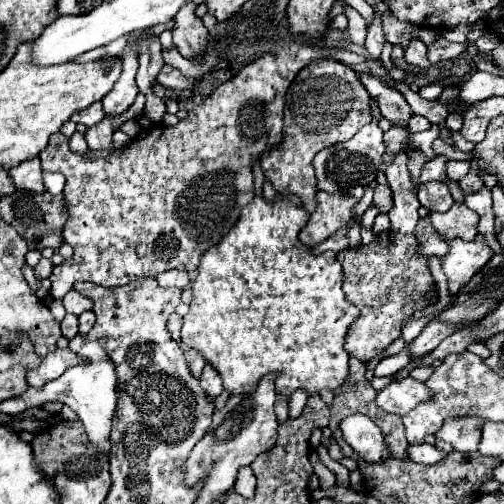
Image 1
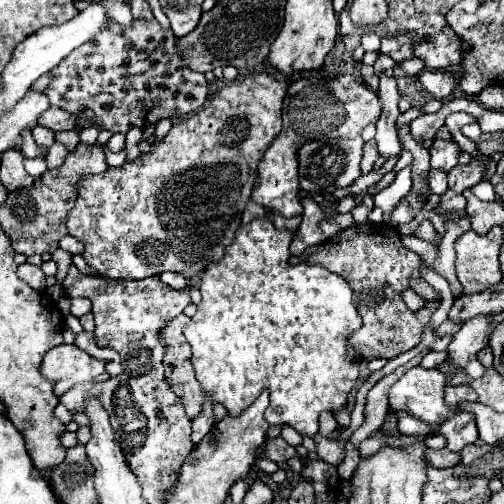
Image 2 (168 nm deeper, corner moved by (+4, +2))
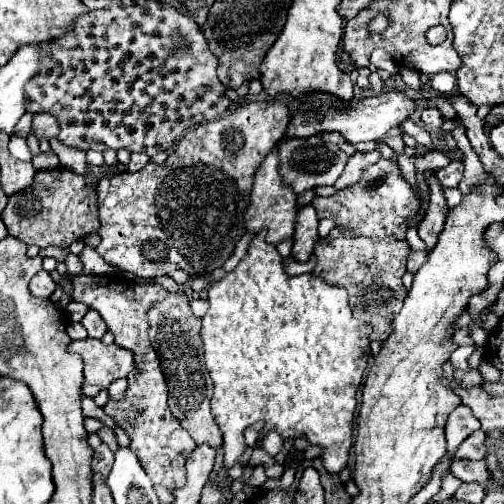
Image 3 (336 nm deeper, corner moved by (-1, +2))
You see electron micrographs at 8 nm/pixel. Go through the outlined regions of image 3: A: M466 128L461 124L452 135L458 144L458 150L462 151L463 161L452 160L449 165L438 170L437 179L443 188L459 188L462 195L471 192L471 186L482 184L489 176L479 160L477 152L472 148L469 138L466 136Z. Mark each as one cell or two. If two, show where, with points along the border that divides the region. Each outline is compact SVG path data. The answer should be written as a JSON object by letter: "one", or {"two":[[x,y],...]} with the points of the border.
{"A":{"two":[[462,161],[463,173],[458,186]]}}

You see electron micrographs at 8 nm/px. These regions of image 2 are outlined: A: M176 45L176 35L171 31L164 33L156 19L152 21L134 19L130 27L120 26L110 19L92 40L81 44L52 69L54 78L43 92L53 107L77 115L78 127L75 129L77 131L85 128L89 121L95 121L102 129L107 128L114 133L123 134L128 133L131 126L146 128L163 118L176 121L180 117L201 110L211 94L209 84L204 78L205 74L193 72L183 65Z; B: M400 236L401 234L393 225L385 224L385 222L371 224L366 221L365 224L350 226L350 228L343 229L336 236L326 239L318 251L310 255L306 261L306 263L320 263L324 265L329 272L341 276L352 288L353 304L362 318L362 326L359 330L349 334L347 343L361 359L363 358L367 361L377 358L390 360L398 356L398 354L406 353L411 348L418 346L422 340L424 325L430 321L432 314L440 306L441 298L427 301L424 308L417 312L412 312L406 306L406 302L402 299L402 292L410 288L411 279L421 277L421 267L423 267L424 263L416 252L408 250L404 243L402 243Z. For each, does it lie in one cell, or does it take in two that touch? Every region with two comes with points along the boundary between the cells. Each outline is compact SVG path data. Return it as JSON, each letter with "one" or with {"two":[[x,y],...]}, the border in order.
{"A":"one","B":"one"}

